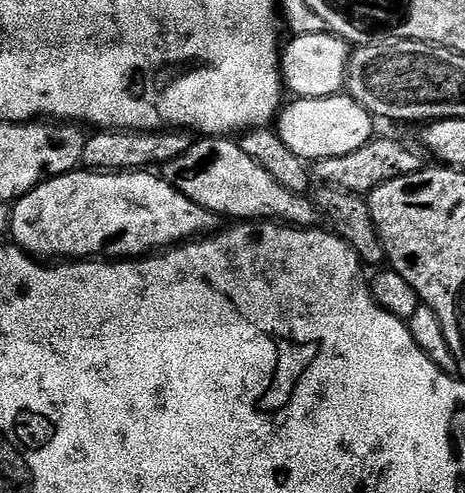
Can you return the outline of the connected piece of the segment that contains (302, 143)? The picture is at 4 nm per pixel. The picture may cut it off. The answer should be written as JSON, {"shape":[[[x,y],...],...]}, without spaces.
{"shape":[[[348,93],[332,94],[329,98],[299,98],[290,103],[278,113],[275,129],[283,144],[287,144],[295,156],[310,163],[331,156],[347,156],[347,152],[363,148],[363,144],[372,142],[375,137],[374,115],[350,98]]]}

